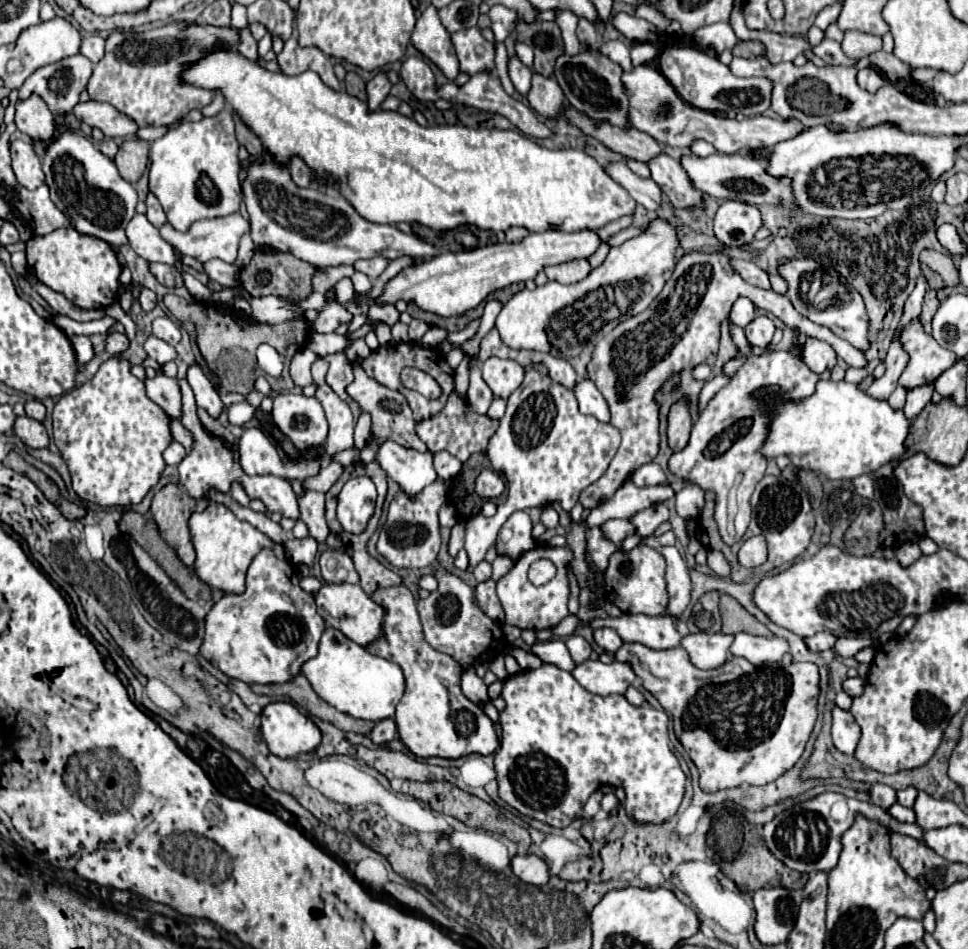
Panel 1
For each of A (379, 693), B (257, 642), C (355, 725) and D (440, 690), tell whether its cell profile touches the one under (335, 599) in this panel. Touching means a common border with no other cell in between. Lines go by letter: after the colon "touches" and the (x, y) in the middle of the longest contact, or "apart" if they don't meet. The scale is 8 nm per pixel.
A: touches (346, 636)
B: touches (318, 612)
C: apart
D: touches (382, 621)

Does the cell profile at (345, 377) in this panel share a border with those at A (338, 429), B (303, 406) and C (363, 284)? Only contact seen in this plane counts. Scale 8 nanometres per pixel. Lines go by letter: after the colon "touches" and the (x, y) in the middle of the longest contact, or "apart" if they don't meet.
A: touches (330, 386)
B: apart
C: apart

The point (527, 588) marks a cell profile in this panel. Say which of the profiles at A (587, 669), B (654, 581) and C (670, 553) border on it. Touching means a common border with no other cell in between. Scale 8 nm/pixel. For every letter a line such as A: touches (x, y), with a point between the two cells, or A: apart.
A: apart
B: apart
C: apart

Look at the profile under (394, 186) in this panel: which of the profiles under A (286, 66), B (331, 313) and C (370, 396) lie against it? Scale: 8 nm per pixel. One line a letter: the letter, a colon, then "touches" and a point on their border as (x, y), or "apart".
A: touches (316, 74)
B: apart
C: apart

